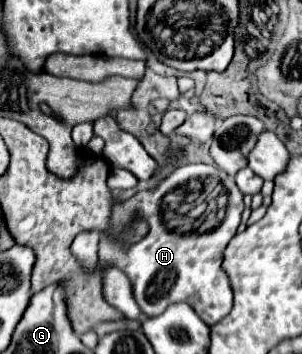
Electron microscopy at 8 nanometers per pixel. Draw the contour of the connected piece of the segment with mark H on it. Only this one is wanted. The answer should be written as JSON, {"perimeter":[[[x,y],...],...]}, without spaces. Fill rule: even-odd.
{"perimeter":[[[205,164],[179,166],[161,184],[141,190],[129,202],[121,202],[115,208],[109,230],[100,237],[98,257],[129,276],[135,300],[145,318],[163,314],[173,302],[187,302],[205,324],[213,326],[229,314],[233,304],[233,292],[221,262],[223,250],[237,232],[243,208],[243,194],[223,170]],[[177,186],[181,186],[181,192],[171,192]],[[135,212],[143,212],[151,230],[141,242],[125,250],[115,234],[132,223]],[[167,278],[173,282],[165,288]]]}

